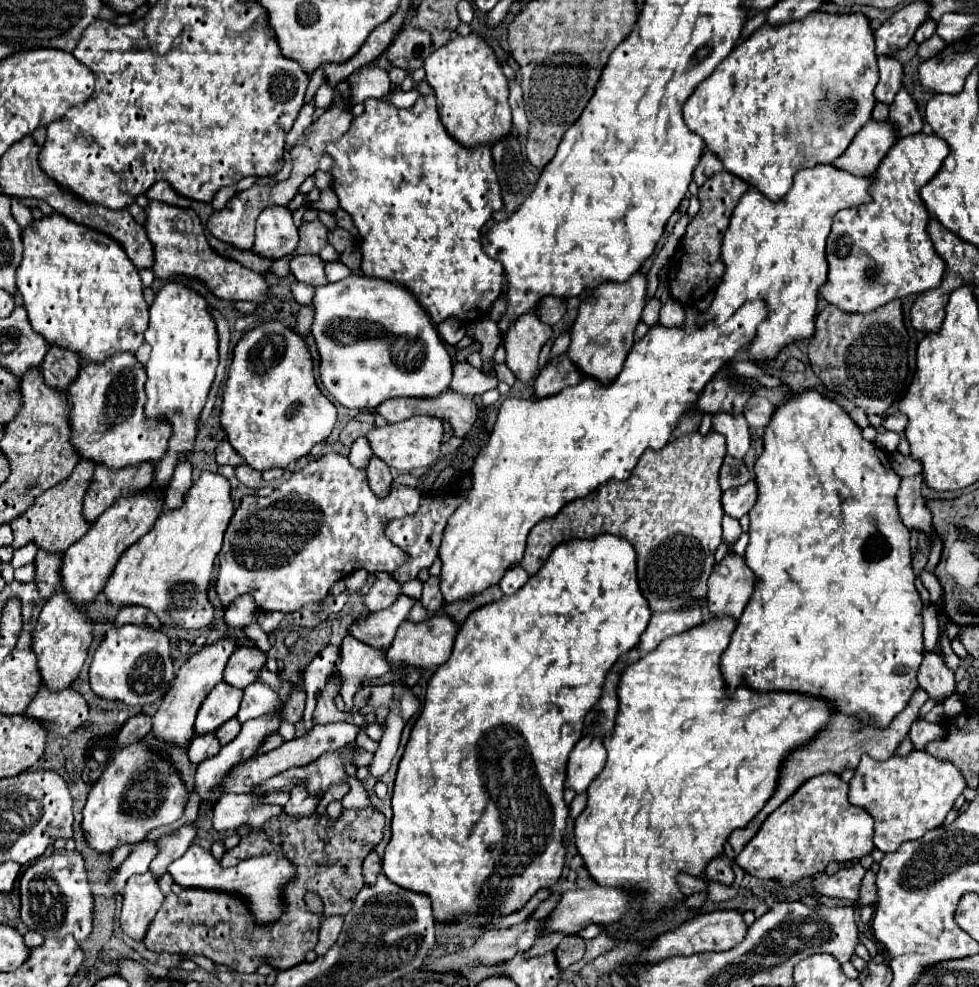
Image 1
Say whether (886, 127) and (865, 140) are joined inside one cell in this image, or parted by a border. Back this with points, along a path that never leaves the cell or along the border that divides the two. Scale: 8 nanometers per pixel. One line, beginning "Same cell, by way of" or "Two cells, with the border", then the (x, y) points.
Same cell, by way of (875, 135)

